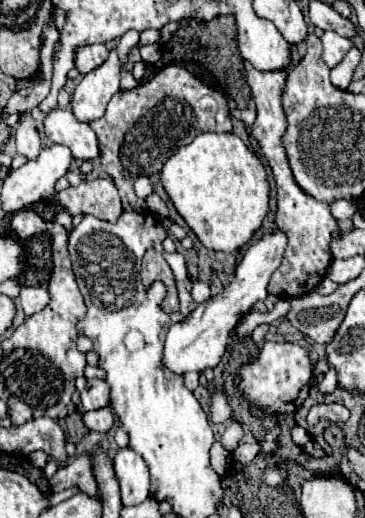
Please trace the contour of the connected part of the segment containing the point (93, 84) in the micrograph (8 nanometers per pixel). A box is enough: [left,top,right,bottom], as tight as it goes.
[72,49,120,123]

